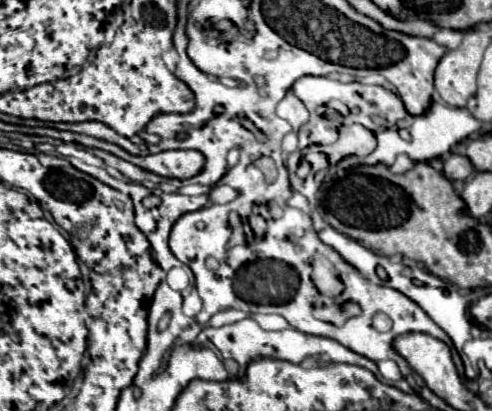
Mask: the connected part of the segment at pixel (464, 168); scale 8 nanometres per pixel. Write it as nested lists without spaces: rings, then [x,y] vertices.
[[[448,155],[444,159],[444,175],[450,179],[450,181],[456,181],[456,179],[468,179],[470,175],[474,173],[474,165],[470,163],[470,159],[466,155]]]

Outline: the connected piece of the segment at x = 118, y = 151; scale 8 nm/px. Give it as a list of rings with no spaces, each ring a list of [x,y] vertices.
[[[94,139],[94,149],[102,149],[102,151],[108,151],[124,161],[130,161],[146,171],[152,171],[156,175],[162,175],[162,177],[174,177],[174,179],[190,179],[194,175],[198,175],[202,169],[204,169],[204,163],[206,163],[206,157],[198,151],[192,151],[192,149],[178,149],[178,151],[162,151],[162,153],[156,153],[156,155],[146,155],[146,157],[140,157],[140,155],[132,155],[128,151],[124,151],[122,147],[114,145],[114,143],[108,143],[108,141],[102,141],[102,139]]]

